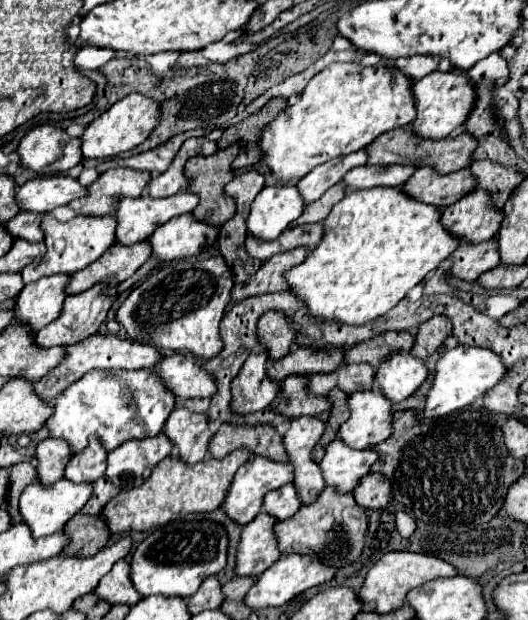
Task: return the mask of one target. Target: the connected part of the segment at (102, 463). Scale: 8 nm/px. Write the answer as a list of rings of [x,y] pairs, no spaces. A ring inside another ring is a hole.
[[[90,437],[90,443],[80,453],[74,453],[72,461],[66,467],[66,475],[70,481],[94,483],[106,473],[106,457],[108,451],[100,443],[100,439]]]

